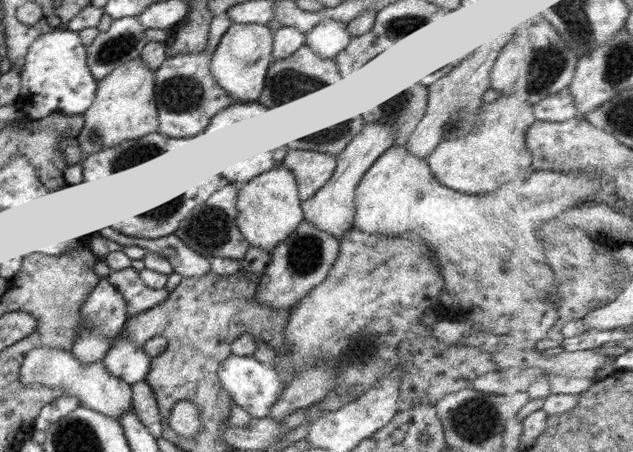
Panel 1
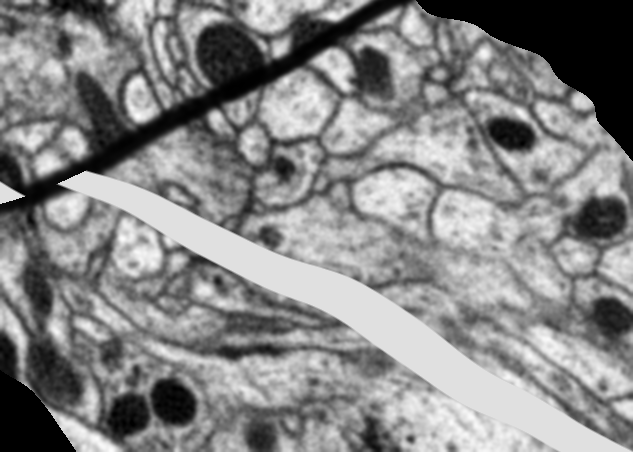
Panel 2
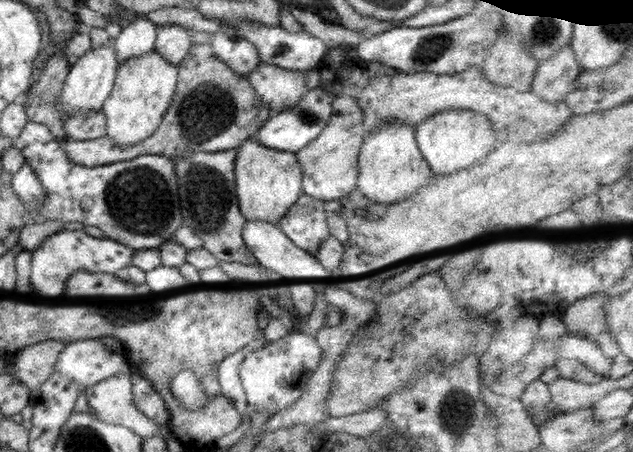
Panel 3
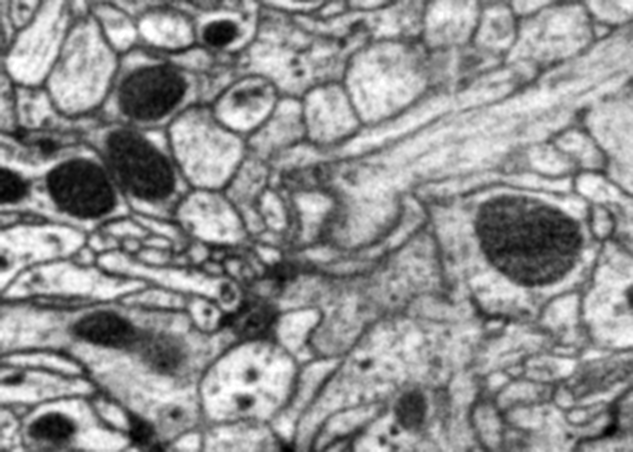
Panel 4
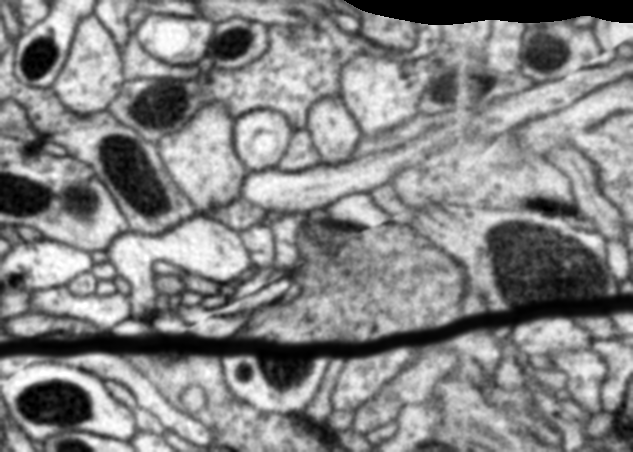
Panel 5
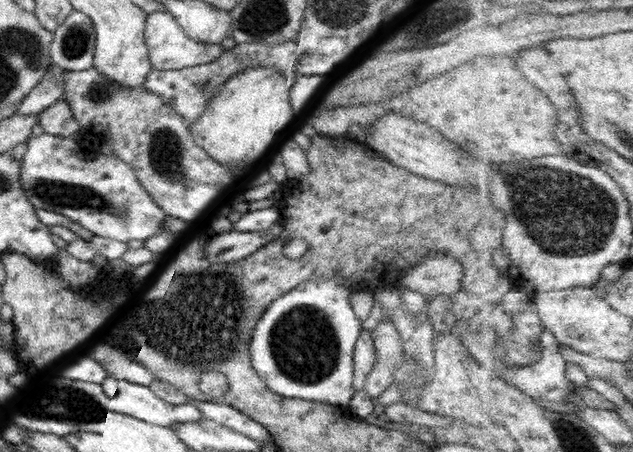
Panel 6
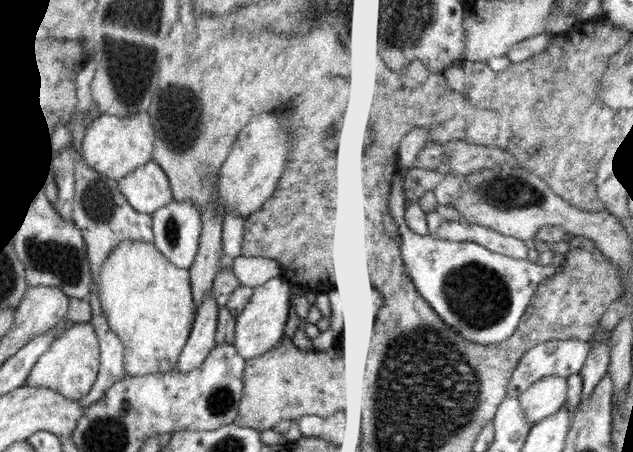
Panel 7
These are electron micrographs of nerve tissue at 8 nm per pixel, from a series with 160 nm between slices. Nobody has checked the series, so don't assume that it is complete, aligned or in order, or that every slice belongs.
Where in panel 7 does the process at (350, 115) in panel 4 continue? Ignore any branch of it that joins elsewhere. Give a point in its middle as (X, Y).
(146, 190)

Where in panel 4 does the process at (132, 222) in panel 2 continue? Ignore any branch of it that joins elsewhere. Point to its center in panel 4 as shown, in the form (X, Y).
(255, 380)

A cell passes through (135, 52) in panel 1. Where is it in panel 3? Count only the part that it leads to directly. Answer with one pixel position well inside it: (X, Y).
(138, 38)

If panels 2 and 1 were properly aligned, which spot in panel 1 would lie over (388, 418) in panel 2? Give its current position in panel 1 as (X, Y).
(548, 319)

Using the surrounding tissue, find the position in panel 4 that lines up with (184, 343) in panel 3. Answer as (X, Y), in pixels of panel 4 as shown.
(137, 352)

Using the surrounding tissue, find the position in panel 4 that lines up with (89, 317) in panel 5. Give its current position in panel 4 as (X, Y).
(92, 291)

